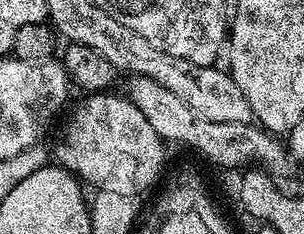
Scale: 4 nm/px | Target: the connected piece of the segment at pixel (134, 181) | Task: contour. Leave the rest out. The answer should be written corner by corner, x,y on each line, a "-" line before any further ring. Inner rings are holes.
102,92
102,93
90,93
70,112
64,126
63,130
57,140
55,146
55,154
53,150
53,156
57,158
56,163
65,168
68,172
74,174
80,181
83,181
93,185
94,189
98,191
121,194
122,197
134,196
138,197
140,193
145,191
147,188
151,187
161,174
163,168
162,164
165,160
165,142
157,135
156,131
153,130
144,115
141,114
131,100
127,99
124,95
119,94
119,96
113,95
113,92

